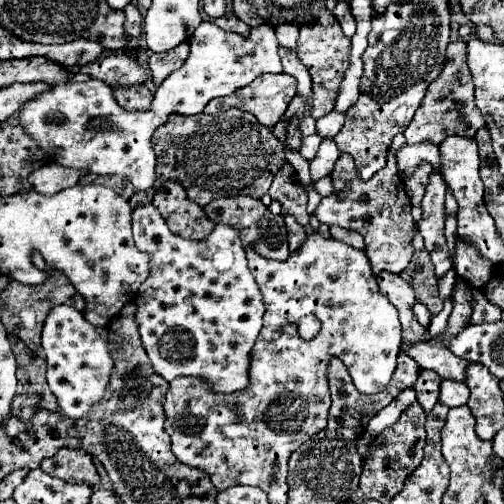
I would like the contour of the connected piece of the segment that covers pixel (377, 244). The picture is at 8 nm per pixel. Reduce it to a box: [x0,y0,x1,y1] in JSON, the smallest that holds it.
[315,134,417,276]

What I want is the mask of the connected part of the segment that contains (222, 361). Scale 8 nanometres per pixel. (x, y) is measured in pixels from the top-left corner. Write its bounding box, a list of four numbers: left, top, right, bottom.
[133,204,265,392]

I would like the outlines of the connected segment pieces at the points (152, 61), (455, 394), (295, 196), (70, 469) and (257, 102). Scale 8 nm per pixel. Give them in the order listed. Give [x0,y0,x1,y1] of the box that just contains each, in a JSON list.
[[149,42,189,86],[439,380,469,408],[269,162,309,226],[39,448,99,486],[205,74,297,128]]

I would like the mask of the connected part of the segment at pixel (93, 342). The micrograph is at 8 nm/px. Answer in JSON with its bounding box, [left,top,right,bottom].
[41,306,113,416]

